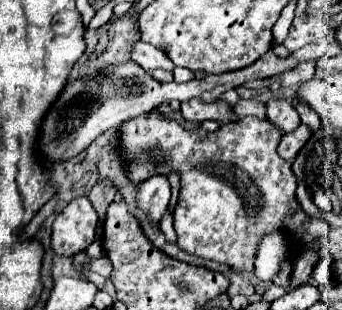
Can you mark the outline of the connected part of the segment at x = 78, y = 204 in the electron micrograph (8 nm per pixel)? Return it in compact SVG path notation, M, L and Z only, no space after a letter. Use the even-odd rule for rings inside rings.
M88 197L74 199L52 225L52 251L54 255L74 257L88 249L96 235L98 215Z

